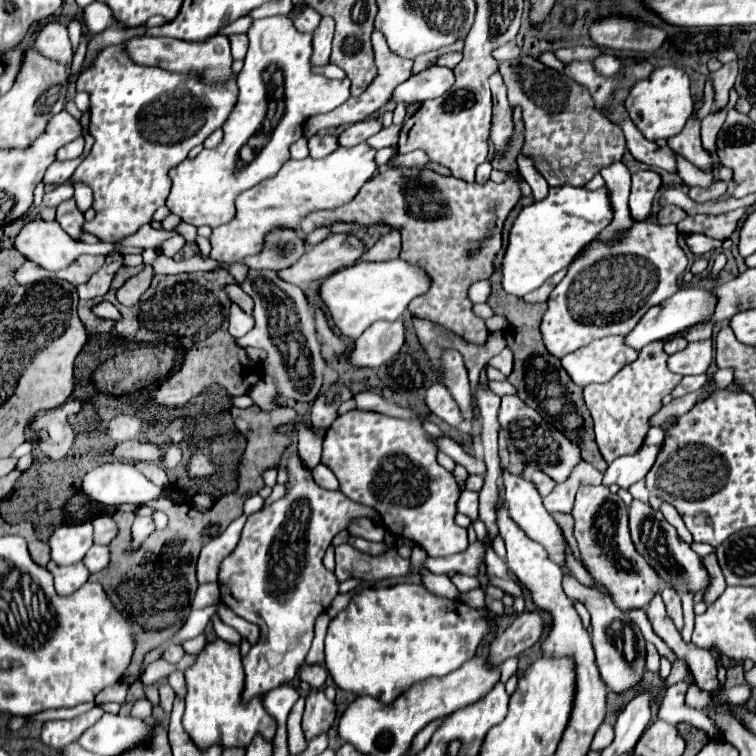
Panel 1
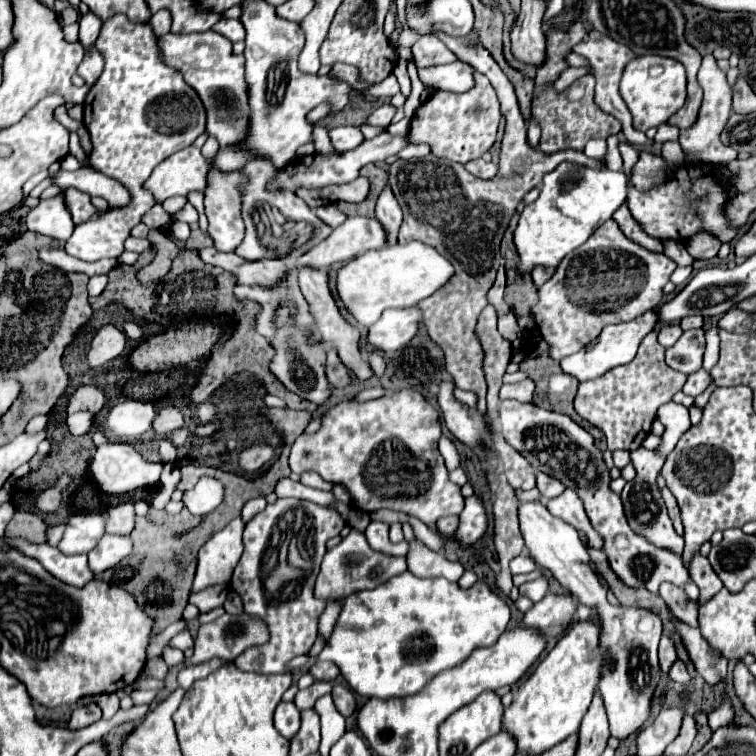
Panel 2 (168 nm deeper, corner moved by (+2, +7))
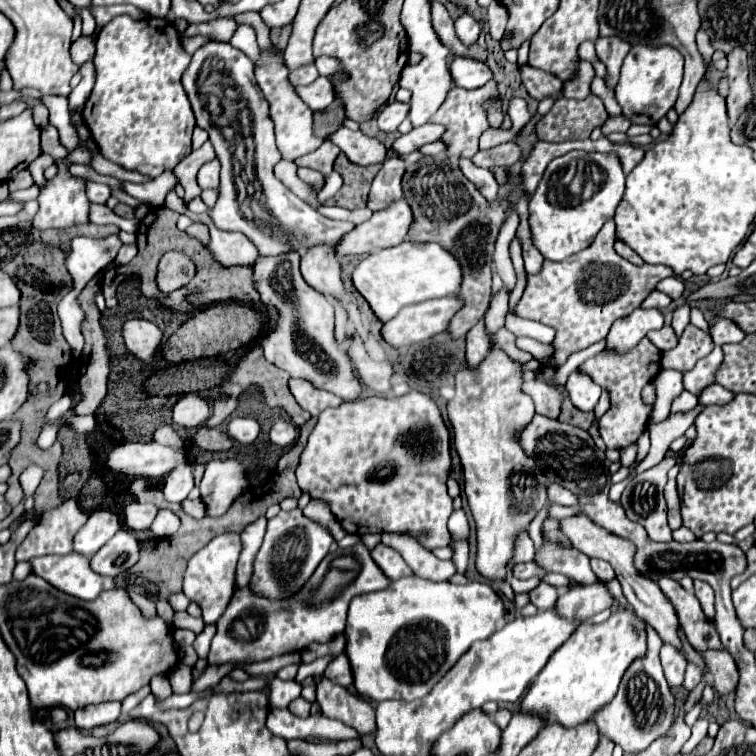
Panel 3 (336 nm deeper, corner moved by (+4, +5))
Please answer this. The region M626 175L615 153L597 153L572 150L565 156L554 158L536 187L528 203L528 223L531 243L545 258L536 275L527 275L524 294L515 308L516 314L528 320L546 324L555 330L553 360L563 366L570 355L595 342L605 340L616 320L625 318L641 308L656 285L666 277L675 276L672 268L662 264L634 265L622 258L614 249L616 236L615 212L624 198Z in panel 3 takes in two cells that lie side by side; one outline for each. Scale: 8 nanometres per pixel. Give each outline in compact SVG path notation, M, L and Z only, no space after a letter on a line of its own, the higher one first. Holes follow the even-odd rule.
M572 150L554 158L528 203L531 243L545 260L562 261L591 247L624 198L626 175L615 153Z
M609 220L600 230L599 235L592 241L591 247L585 248L577 255L569 256L562 261L544 260L540 273L527 275L524 294L522 294L518 305L515 308L516 314L528 320L534 320L541 324L546 324L555 330L553 360L563 366L570 355L584 348L589 348L595 342L605 340L609 329L616 320L625 318L632 311L641 308L642 302L648 295L657 290L656 285L666 277L675 276L672 268L662 264L641 264L634 265L632 262L622 258L614 249L616 236L616 224L614 220Z

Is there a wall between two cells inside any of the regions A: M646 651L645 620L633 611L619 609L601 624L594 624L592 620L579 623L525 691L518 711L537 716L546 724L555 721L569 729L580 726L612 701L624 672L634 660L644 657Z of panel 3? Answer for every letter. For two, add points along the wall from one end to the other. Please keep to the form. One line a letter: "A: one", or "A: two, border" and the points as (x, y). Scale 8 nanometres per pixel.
A: one

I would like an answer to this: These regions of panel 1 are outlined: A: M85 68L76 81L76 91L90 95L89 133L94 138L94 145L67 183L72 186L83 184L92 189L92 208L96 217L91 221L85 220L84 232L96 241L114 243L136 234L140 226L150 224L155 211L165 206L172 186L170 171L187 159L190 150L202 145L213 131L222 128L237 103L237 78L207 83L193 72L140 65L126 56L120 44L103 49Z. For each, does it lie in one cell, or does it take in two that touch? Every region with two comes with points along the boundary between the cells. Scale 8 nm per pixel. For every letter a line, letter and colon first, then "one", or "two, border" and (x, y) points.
A: one

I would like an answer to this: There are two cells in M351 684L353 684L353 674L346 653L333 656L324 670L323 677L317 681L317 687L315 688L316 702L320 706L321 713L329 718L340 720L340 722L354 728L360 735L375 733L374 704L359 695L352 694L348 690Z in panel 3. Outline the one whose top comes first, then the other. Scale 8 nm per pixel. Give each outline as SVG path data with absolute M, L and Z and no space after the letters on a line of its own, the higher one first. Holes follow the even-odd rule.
M346 653L333 656L323 673L324 678L349 688L353 684L353 674Z
M321 677L315 689L316 702L325 716L340 720L360 735L375 733L374 704L328 678Z

